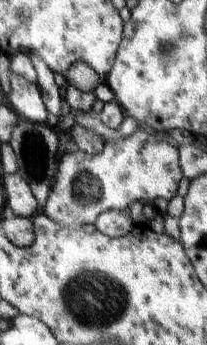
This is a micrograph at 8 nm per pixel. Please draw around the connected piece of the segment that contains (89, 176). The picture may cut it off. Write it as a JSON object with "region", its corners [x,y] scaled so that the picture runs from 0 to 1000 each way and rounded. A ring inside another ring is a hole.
{"region":[[[705,371],[512,414],[483,449],[425,449],[391,435],[319,443],[285,455],[275,484],[232,583],[188,612],[280,652],[357,667],[454,649],[498,614],[618,612],[652,583],[739,588],[749,577],[792,574],[821,586],[884,519],[850,417]]]}

